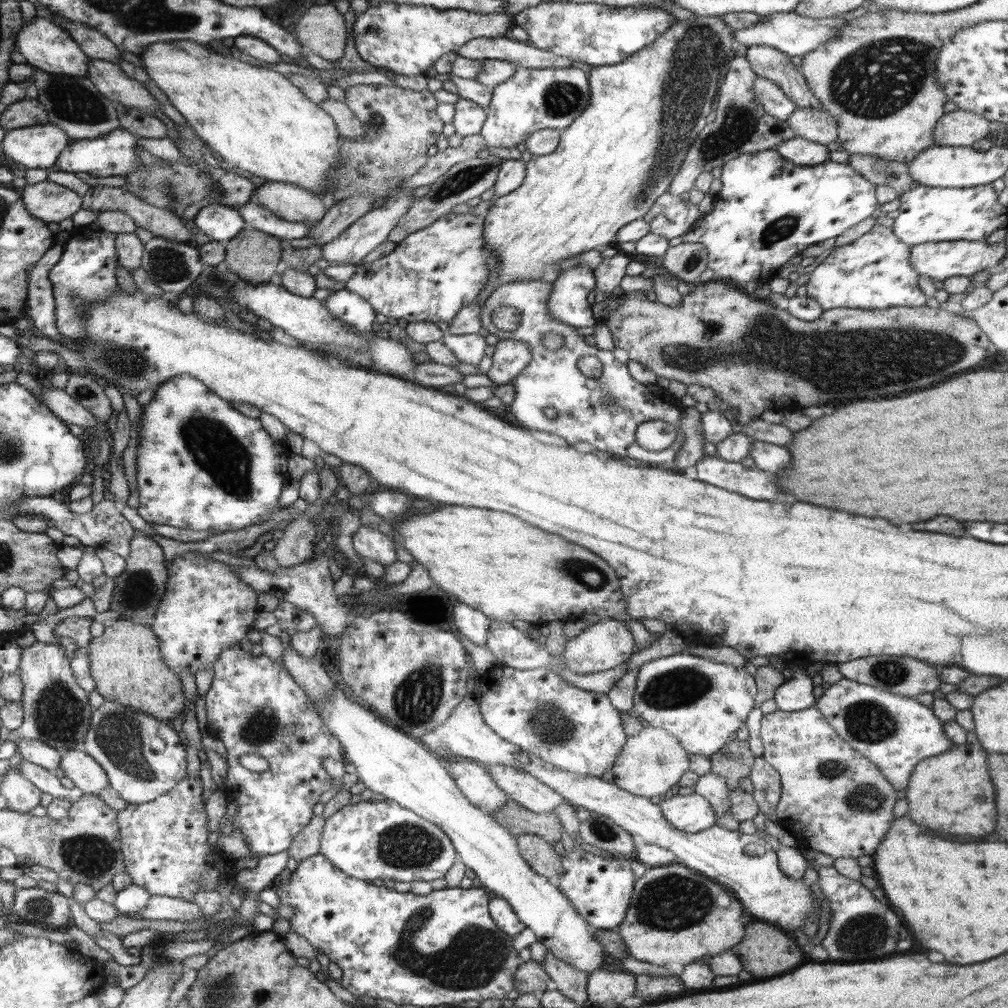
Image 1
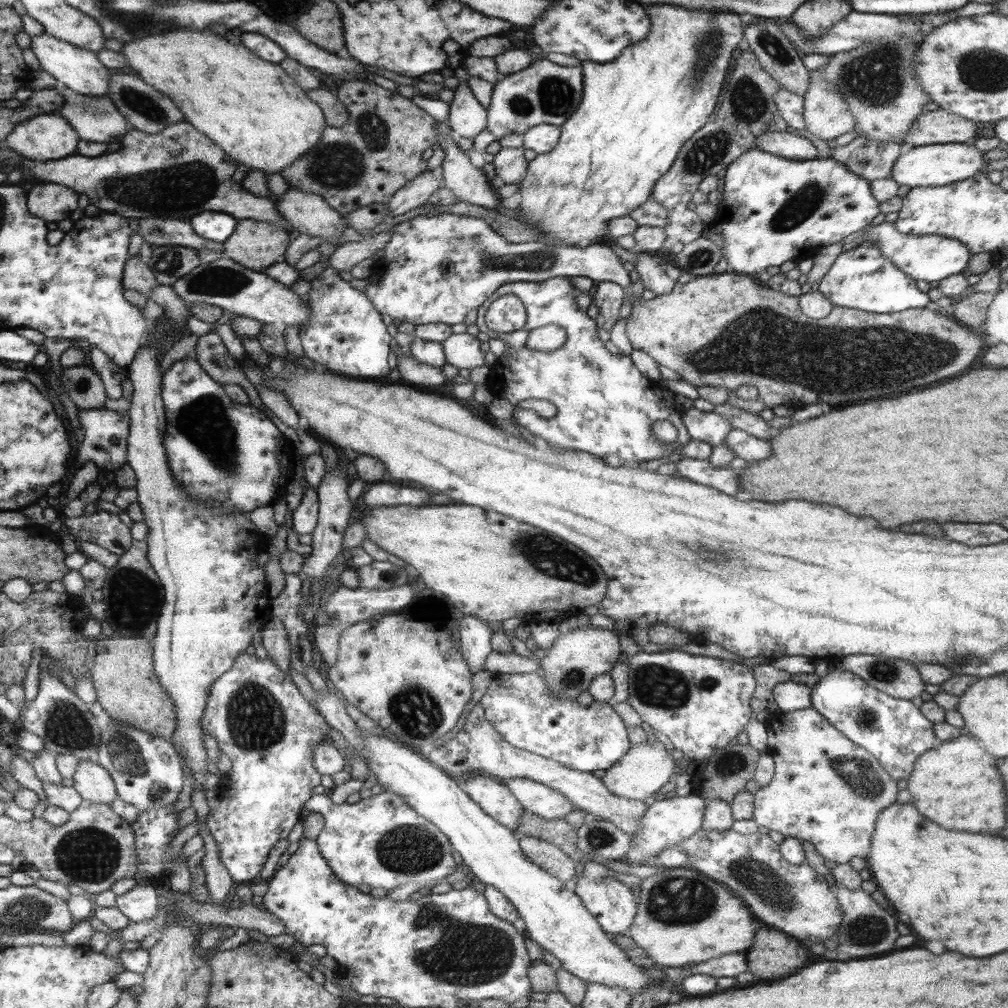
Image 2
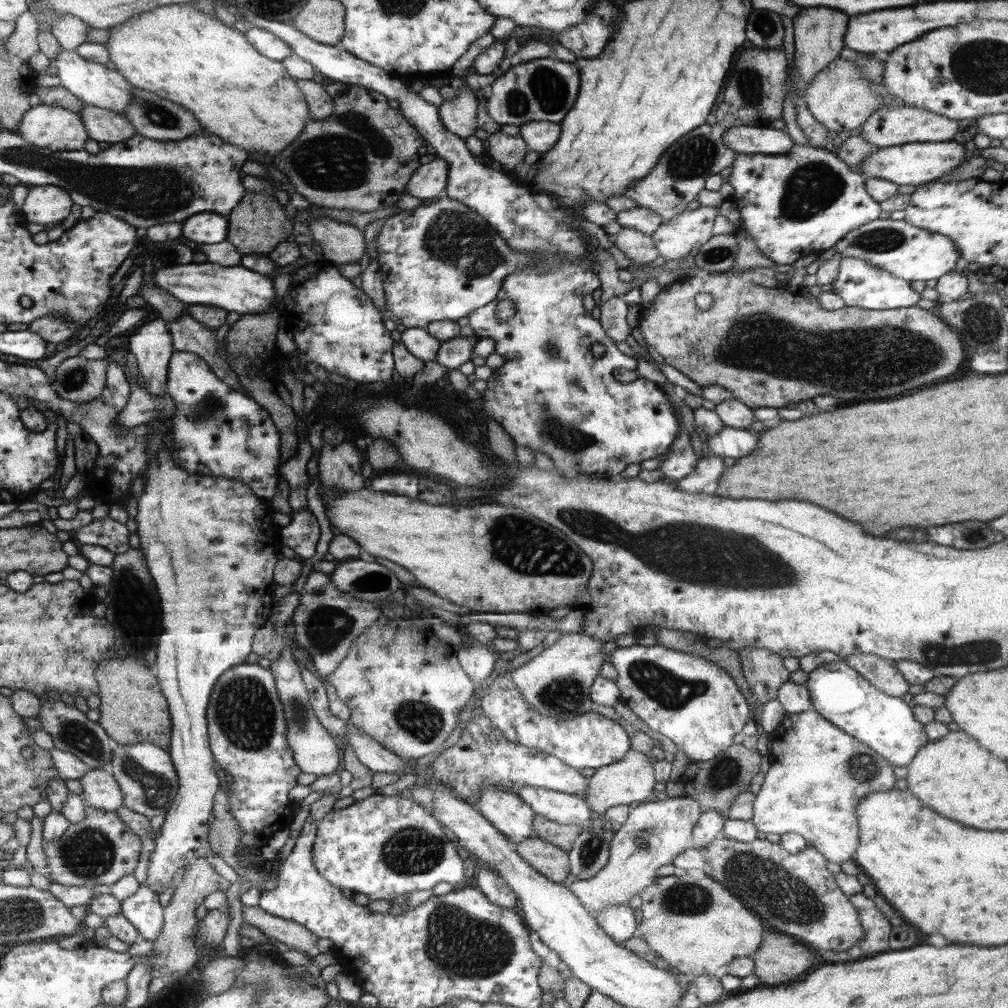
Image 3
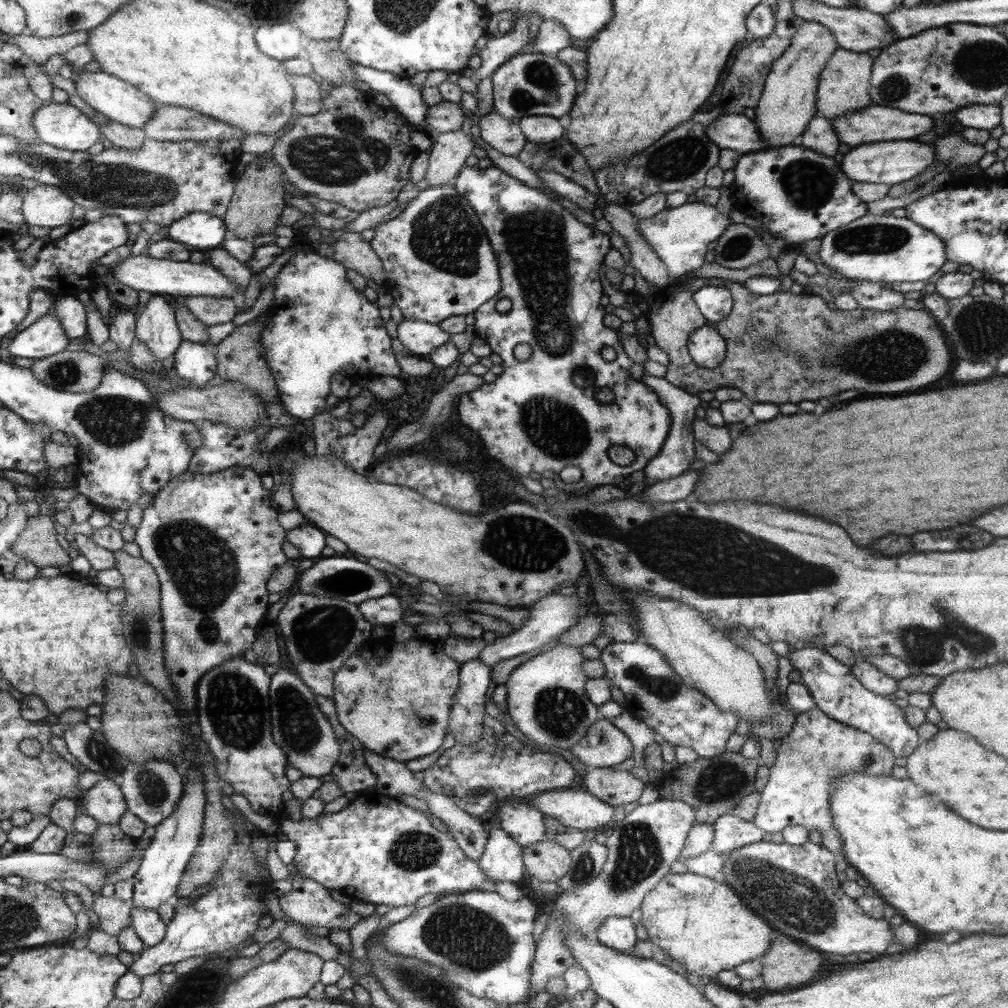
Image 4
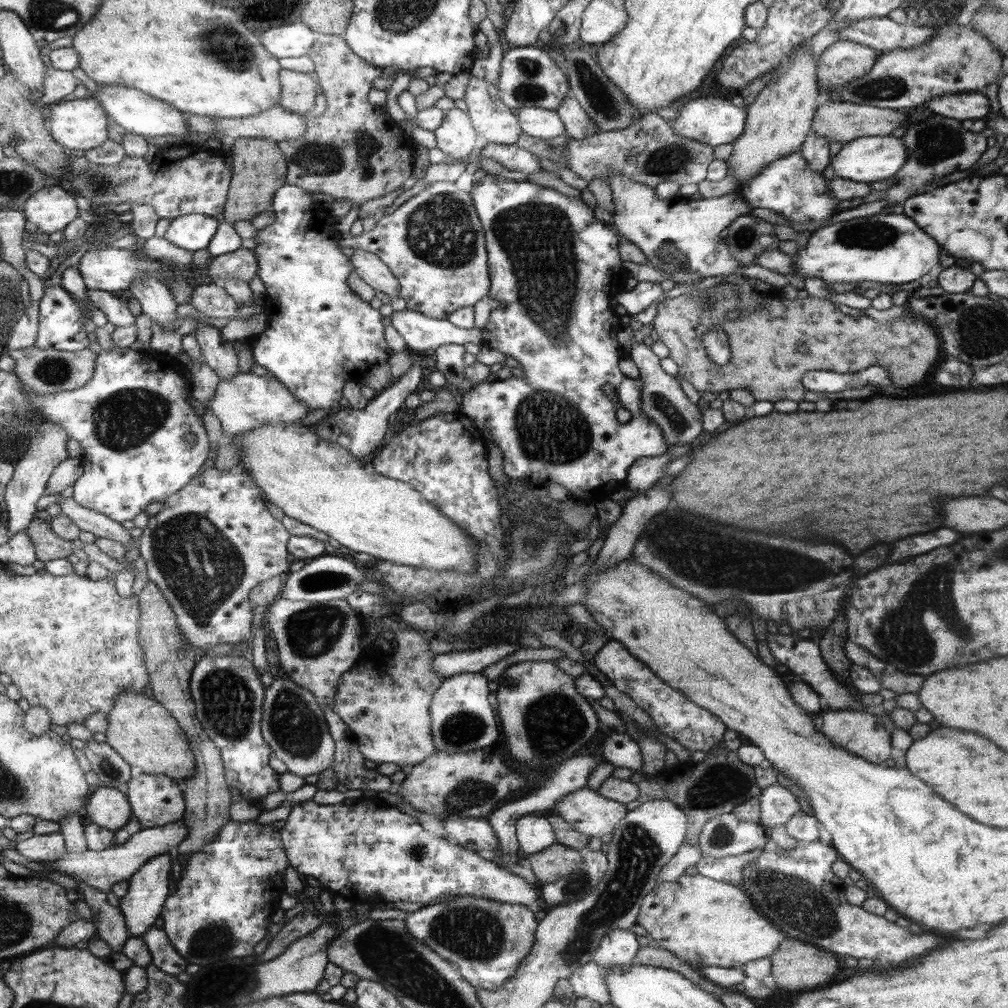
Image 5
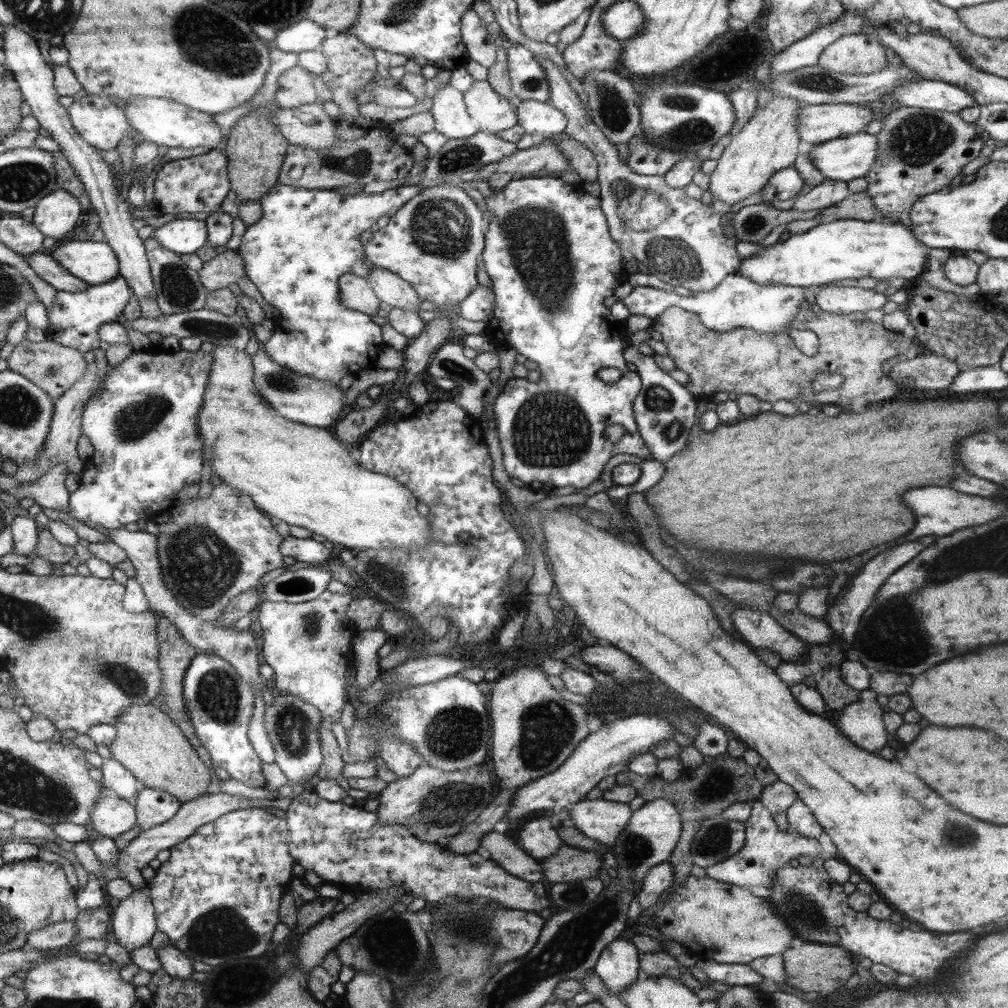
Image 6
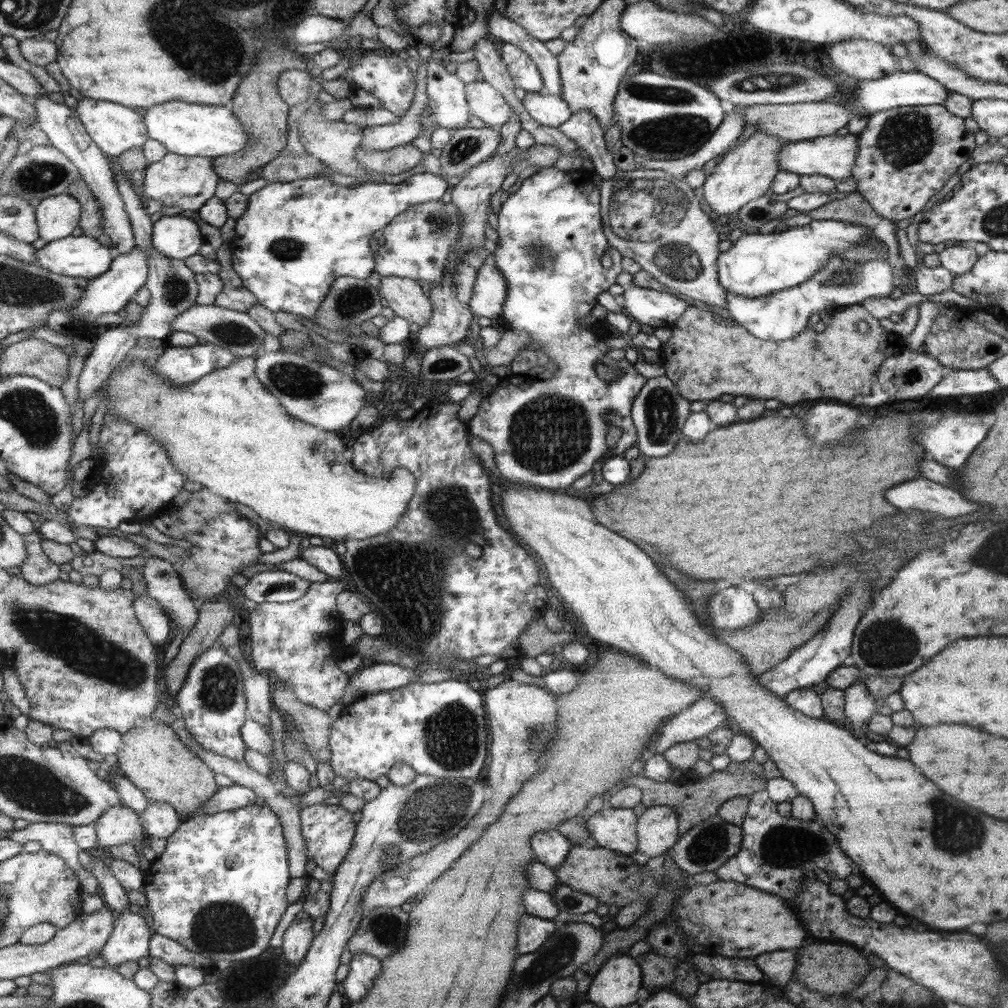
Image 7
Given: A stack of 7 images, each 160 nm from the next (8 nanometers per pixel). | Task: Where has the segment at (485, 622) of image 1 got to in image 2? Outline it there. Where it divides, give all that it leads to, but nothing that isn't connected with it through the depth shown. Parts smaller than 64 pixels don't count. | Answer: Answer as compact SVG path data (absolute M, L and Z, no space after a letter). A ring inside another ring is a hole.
M468 614L462 619L459 628L459 645L463 655L467 657L468 666L472 671L484 671L486 658L493 651L491 636L494 632L484 620Z

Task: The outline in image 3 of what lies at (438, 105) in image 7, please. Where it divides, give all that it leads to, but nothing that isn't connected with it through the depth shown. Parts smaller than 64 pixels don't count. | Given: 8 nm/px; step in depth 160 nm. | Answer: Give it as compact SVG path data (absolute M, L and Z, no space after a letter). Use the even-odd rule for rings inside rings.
M438 156L431 162L424 164L415 171L412 179L408 181L404 194L422 200L444 197L446 195L446 182L448 176L448 163Z

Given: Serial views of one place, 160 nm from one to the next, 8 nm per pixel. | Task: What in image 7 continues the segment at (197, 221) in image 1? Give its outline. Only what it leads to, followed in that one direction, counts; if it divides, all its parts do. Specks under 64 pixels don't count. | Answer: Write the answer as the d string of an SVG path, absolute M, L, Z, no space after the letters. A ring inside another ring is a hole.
M181 214L162 216L154 222L151 241L156 251L178 261L198 255L204 244L198 224Z

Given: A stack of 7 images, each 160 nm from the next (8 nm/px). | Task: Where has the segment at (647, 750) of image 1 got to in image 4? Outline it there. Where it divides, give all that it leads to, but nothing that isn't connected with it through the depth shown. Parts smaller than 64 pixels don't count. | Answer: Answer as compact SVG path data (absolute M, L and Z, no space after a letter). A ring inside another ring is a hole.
M589 767L582 784L592 796L615 807L638 801L644 790L644 782L634 778L630 770L616 771L610 767Z

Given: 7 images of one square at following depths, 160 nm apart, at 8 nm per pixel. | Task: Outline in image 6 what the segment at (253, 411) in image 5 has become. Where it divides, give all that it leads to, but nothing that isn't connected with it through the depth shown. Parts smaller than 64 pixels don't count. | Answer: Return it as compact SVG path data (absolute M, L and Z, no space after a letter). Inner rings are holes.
M259 348L253 358L255 367L255 384L257 392L269 400L274 408L288 420L311 427L330 428L339 422L347 412L344 405L345 392L332 381L321 381L308 375L301 375L269 357Z

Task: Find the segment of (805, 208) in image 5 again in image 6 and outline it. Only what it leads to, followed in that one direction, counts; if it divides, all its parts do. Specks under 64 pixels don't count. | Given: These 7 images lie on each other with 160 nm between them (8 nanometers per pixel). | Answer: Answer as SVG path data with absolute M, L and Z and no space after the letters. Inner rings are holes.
M793 165L773 174L760 195L766 203L771 203L774 200L794 200L804 185L806 185L804 178L800 176Z

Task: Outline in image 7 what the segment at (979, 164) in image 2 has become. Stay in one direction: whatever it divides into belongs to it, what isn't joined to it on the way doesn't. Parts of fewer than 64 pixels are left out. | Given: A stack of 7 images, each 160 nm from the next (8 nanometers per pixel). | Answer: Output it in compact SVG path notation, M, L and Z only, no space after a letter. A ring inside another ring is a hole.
M855 134L837 136L821 136L810 140L787 142L777 154L777 163L780 171L793 172L797 175L818 175L830 177L836 182L845 181L852 176L853 162L856 160L857 140Z

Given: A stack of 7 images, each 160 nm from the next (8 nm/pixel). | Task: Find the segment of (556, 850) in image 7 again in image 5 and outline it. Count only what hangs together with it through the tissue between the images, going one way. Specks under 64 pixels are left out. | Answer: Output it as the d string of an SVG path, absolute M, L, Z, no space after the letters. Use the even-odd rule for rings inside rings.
M545 814L522 815L515 823L515 834L519 849L527 855L557 843L554 828Z

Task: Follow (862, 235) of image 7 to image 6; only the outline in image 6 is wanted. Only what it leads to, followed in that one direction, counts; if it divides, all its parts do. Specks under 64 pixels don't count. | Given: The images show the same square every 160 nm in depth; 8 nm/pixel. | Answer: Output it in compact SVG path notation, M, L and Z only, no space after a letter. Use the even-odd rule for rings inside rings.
M824 221L806 233L793 234L750 258L744 257L736 273L762 286L819 287L860 277L902 277L914 281L928 266L929 248L910 231L910 226L896 222Z

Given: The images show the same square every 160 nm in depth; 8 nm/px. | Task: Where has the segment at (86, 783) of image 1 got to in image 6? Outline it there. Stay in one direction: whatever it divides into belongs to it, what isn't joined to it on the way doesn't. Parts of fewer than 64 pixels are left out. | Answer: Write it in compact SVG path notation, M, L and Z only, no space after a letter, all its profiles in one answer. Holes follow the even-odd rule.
M109 793L94 807L89 828L96 835L116 838L138 826L138 810L122 797Z

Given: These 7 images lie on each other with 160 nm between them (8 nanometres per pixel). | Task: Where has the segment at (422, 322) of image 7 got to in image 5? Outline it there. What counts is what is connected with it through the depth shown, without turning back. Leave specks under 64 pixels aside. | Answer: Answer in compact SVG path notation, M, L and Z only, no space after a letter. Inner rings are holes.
M356 248L352 252L351 258L355 271L372 285L372 288L381 292L384 299L401 296L400 280L378 256Z

